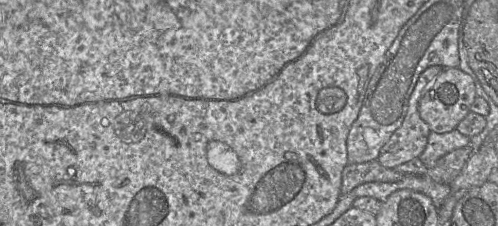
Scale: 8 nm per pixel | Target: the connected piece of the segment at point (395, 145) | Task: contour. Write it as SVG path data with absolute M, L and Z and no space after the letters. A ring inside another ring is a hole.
M428 67L424 70L410 95L408 109L401 126L381 148L378 162L388 169L418 158L426 148L430 129L419 115L419 101L427 87L443 68Z

